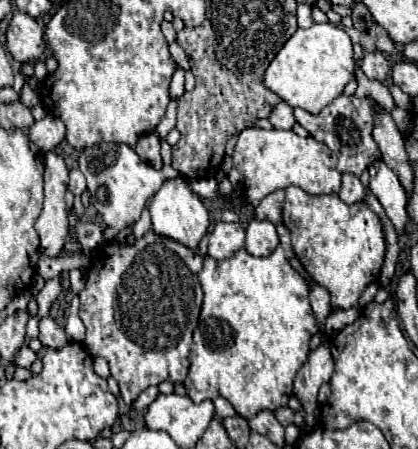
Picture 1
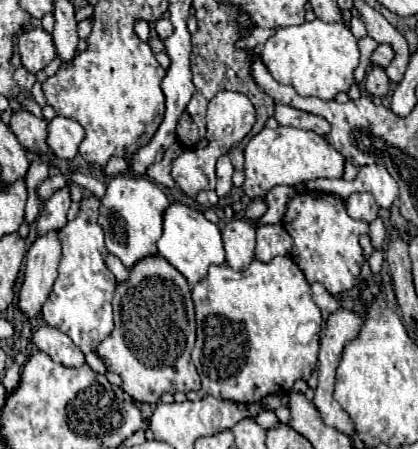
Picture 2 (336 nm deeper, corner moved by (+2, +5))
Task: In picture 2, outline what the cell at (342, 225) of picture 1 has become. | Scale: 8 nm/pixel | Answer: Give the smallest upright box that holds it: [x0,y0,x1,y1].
[282,191,370,295]

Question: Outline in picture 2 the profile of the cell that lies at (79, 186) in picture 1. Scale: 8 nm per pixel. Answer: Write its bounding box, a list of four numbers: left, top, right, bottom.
[36,185,70,235]

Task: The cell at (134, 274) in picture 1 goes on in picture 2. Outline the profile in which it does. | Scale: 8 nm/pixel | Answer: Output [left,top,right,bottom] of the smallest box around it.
[96,255,200,403]

